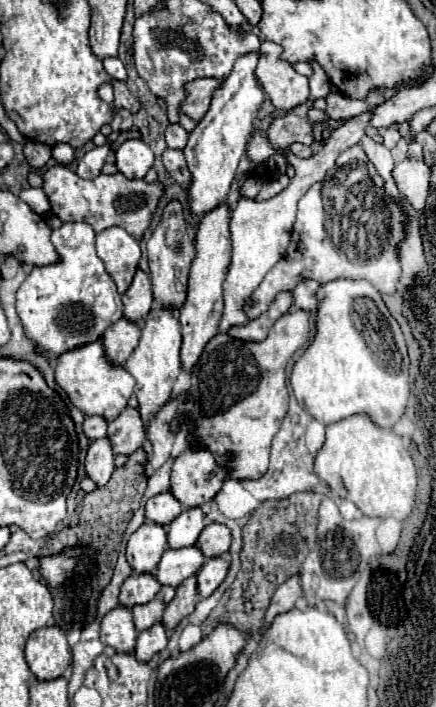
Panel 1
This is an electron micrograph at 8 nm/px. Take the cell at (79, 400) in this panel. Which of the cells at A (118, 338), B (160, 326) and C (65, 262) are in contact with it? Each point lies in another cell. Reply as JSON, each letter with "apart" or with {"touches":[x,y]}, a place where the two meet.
{"A":{"touches":[107,356]},"B":{"touches":[132,376]},"C":{"touches":[78,347]}}

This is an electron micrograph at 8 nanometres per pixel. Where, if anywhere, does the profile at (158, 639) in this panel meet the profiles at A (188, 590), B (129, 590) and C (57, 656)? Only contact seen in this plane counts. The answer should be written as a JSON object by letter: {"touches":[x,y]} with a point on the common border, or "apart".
{"A":{"touches":[164,627]},"B":"apart","C":"apart"}

